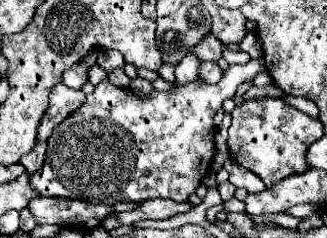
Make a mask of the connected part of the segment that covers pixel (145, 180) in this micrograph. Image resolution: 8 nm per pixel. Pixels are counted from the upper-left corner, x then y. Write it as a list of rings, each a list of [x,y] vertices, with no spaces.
[[[261,58],[249,60],[247,64],[231,66],[219,84],[205,84],[193,80],[183,86],[175,86],[171,92],[151,92],[151,96],[139,98],[129,88],[117,88],[109,80],[95,86],[95,92],[87,96],[83,108],[75,110],[63,120],[47,140],[47,153],[43,168],[31,176],[31,186],[43,196],[61,196],[85,200],[91,204],[115,204],[115,202],[143,202],[149,198],[169,198],[175,202],[187,202],[197,190],[203,176],[211,170],[215,154],[215,124],[213,116],[221,108],[225,98],[233,98],[241,82],[253,80],[255,74],[263,72],[265,64]]]

